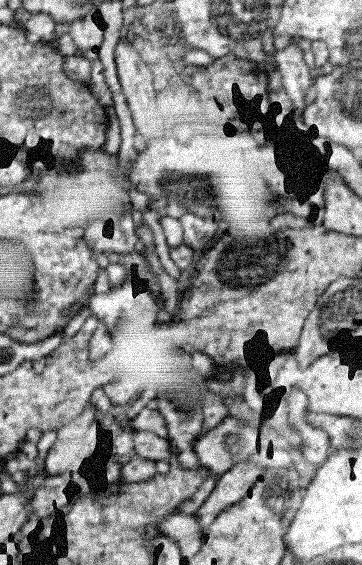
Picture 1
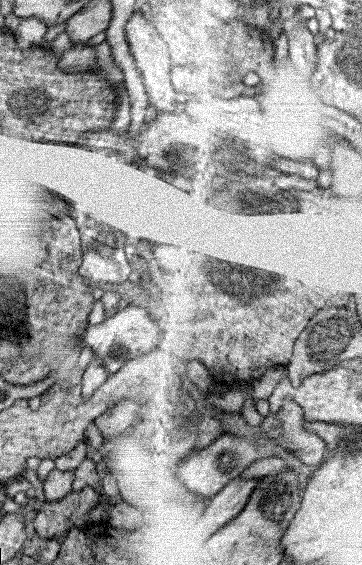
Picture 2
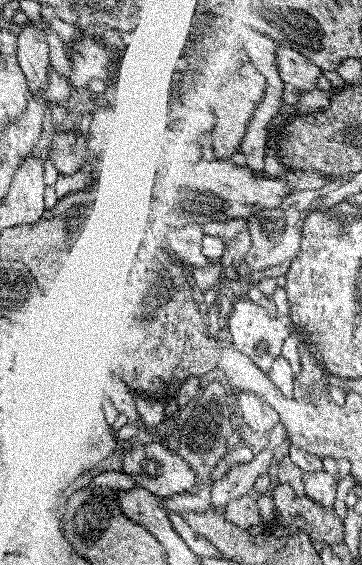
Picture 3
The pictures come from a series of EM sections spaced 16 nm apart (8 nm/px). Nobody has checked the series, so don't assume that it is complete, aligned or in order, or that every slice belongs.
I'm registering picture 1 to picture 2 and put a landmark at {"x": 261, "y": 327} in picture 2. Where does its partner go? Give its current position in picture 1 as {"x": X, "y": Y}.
{"x": 267, "y": 312}

